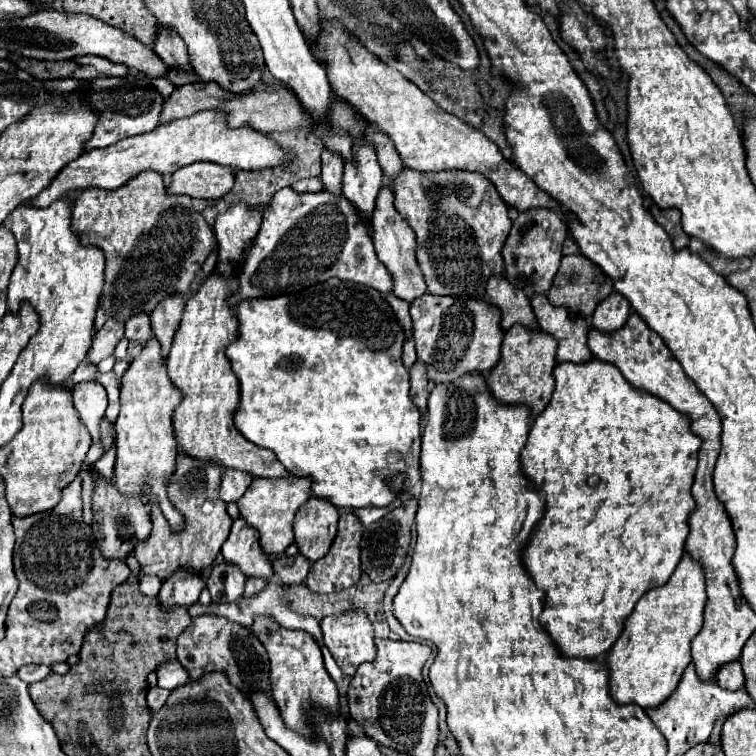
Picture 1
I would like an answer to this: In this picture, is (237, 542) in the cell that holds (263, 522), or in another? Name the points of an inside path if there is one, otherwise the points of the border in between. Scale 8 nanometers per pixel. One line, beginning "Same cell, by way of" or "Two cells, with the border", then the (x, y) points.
Two cells, with the border (240, 517), (243, 518), (245, 523), (248, 523), (250, 526), (253, 526), (253, 529), (257, 530), (261, 551), (268, 556)

